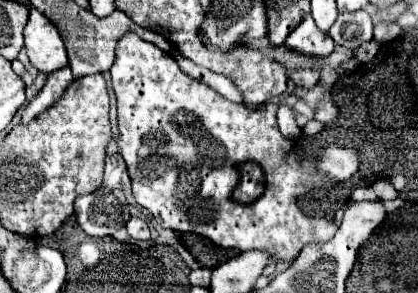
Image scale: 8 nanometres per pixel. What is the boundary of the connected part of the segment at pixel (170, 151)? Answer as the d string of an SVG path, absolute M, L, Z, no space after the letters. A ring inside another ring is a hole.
M126 33L116 47L116 61L110 69L112 89L118 107L118 151L126 161L128 175L132 179L132 195L138 205L146 207L154 219L172 231L196 233L220 247L250 251L264 249L280 261L294 259L310 241L328 241L336 229L336 221L328 221L326 213L306 215L298 199L314 191L326 193L338 183L346 183L358 171L358 153L350 147L328 145L314 157L298 155L296 143L286 139L276 125L276 103L268 103L264 109L248 109L244 105L224 99L214 89L190 79L180 71L170 53L160 51L156 45L140 39L136 33ZM254 161L264 173L264 193L250 205L232 197L238 187L238 167Z

